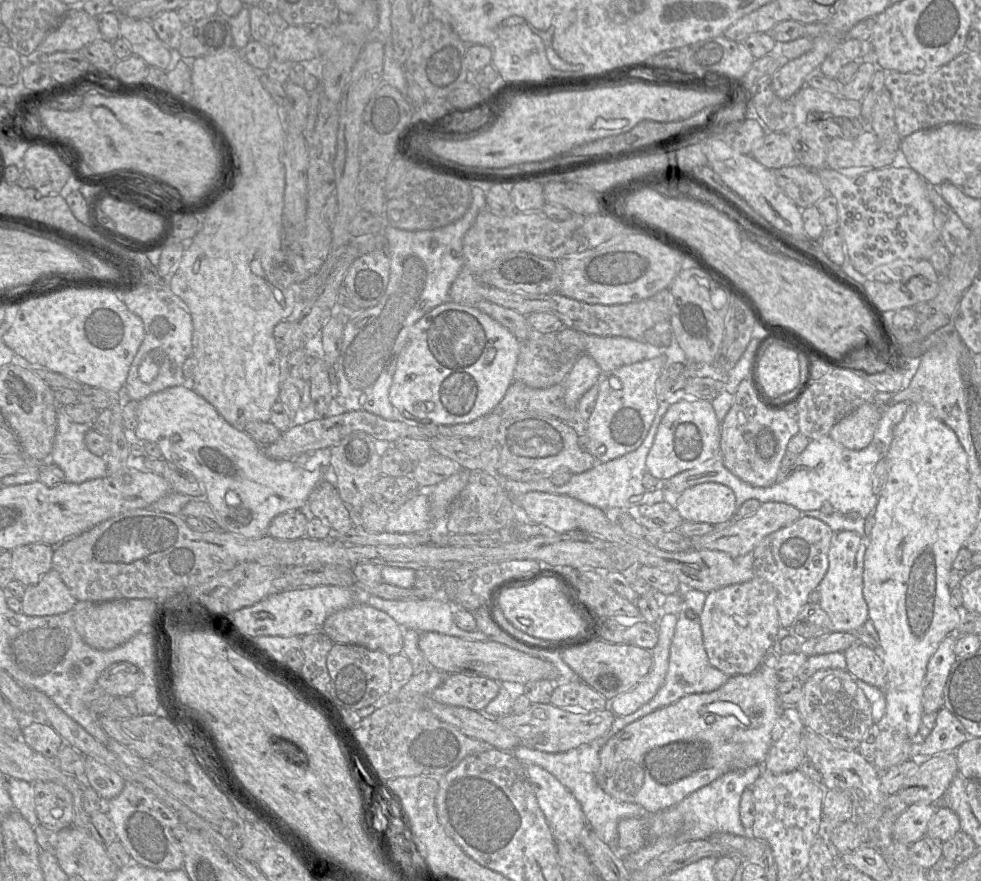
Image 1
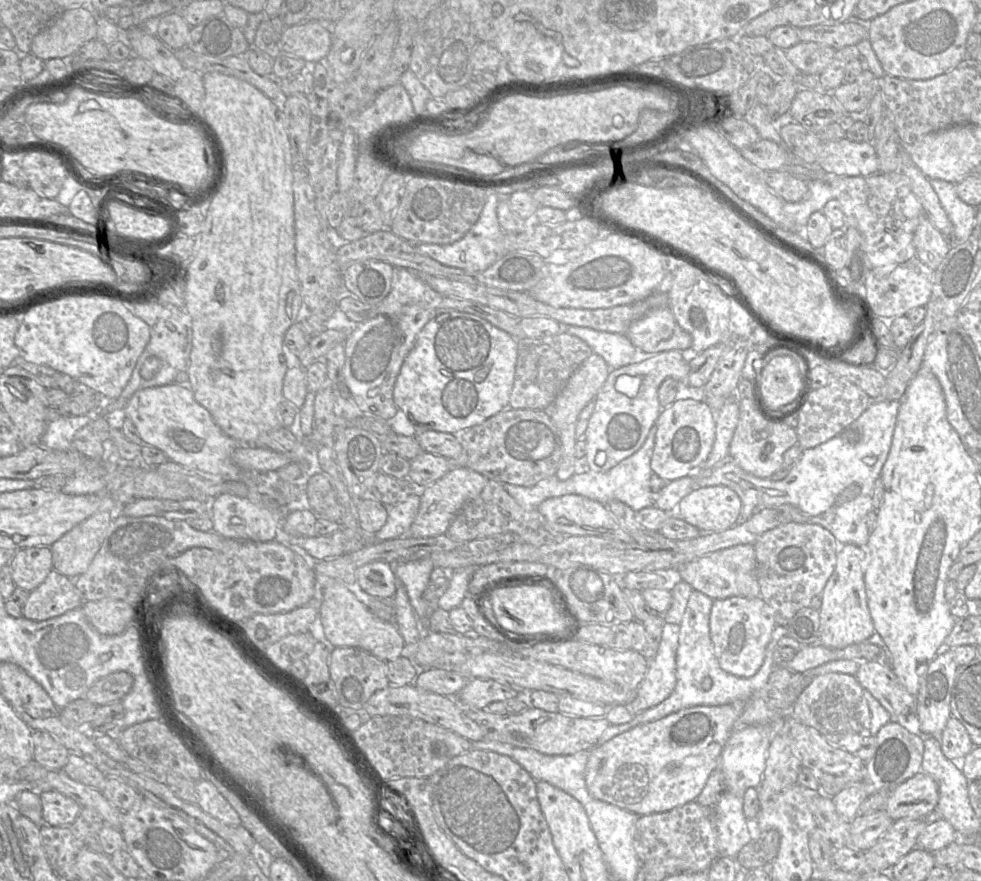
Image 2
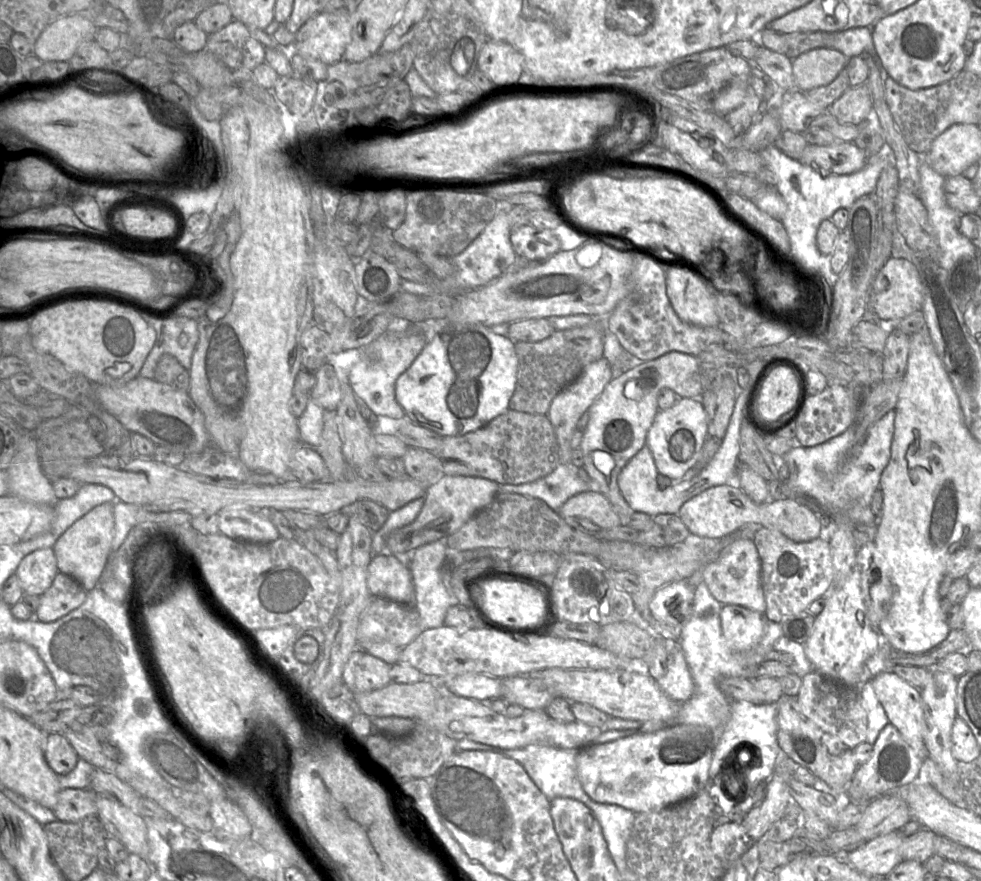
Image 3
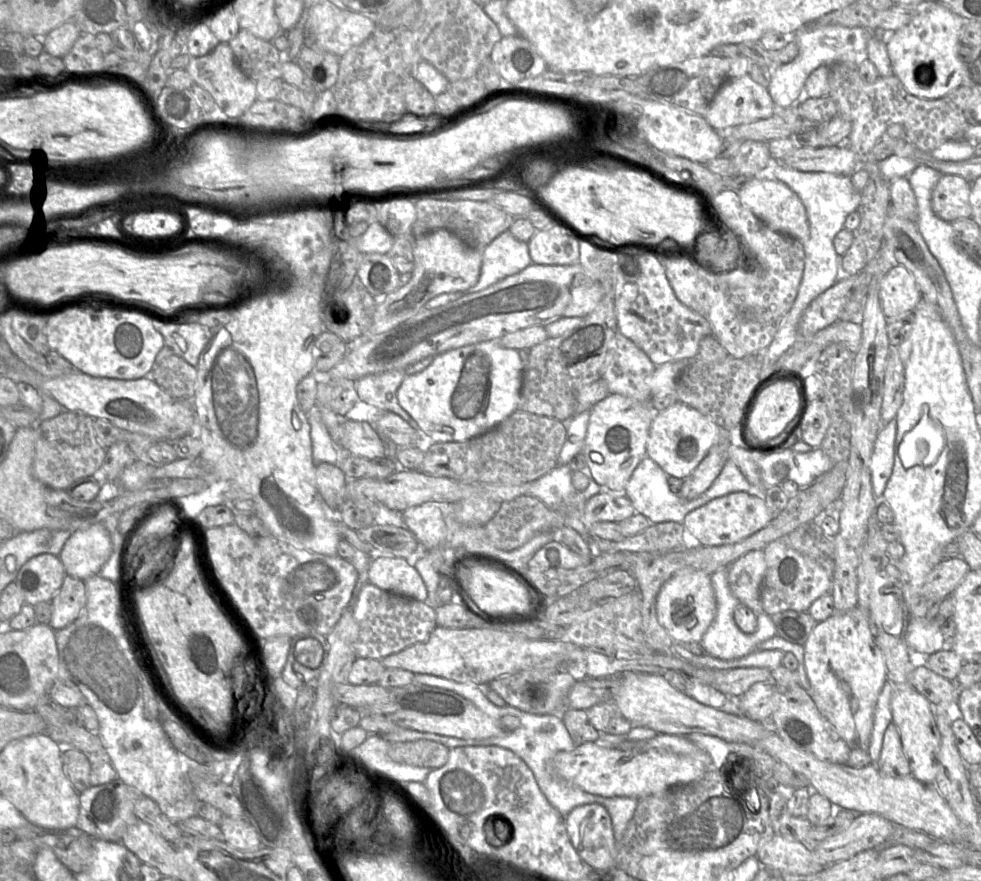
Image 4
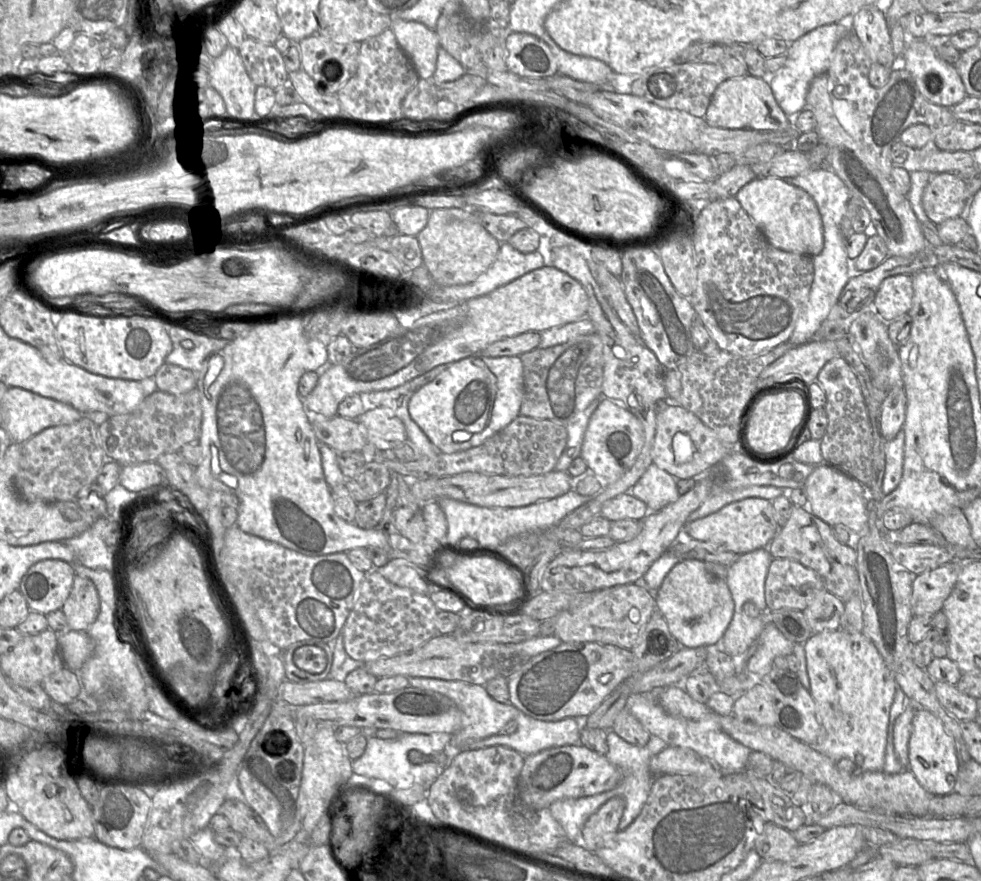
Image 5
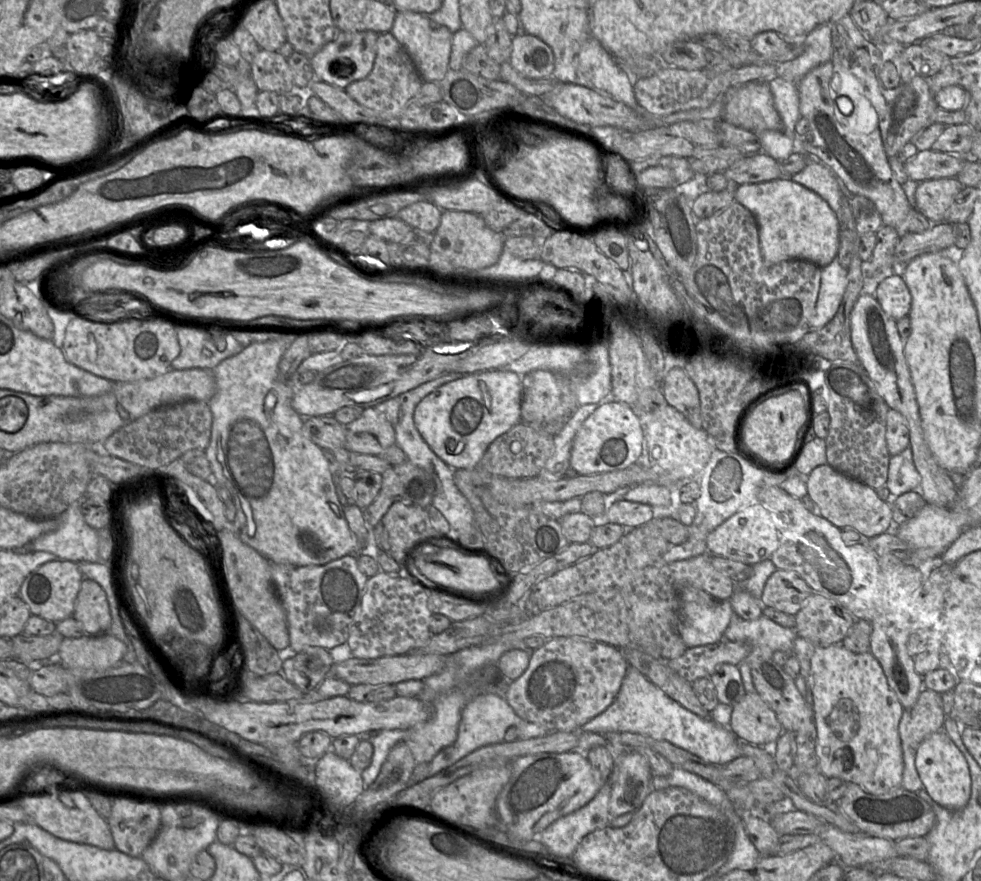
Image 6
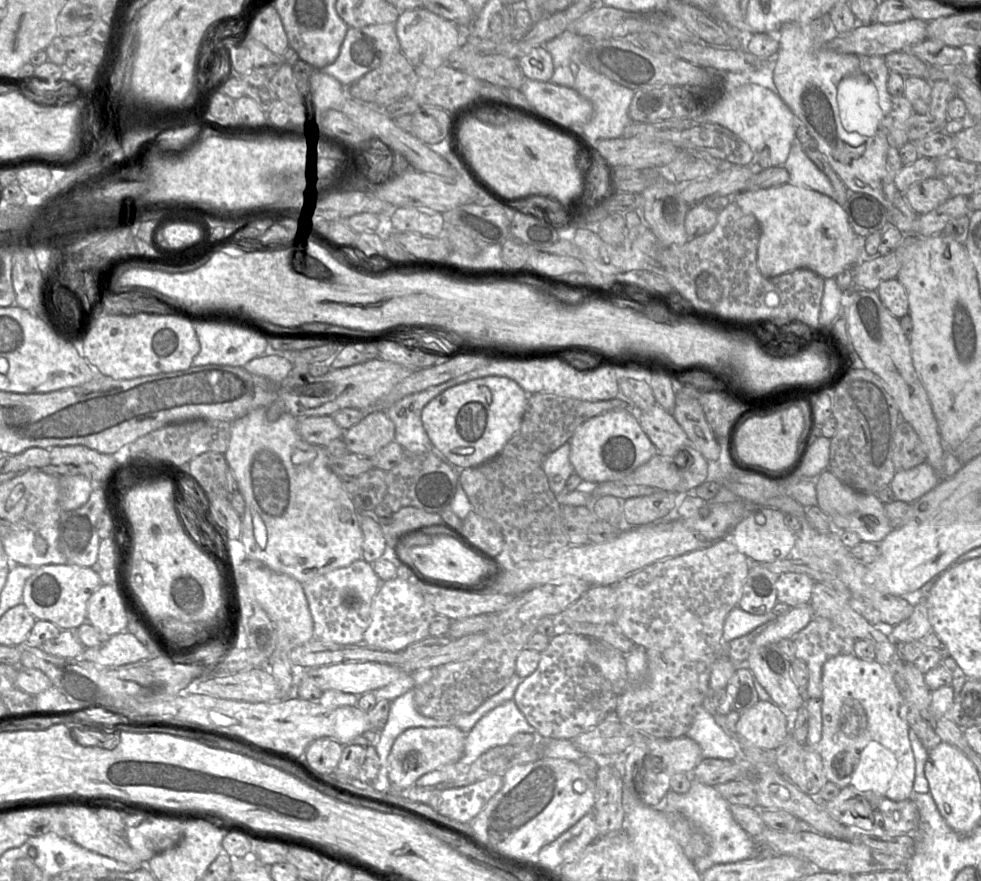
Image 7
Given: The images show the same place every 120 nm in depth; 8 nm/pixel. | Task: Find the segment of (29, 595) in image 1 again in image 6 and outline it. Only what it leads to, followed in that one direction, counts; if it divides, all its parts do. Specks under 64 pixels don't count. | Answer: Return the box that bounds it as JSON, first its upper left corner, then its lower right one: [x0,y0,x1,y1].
[73,578,112,635]

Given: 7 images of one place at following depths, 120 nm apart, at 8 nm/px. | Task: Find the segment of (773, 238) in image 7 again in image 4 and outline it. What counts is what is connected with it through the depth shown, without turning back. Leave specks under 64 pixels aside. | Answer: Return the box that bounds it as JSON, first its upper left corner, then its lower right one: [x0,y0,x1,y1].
[737,178,810,242]

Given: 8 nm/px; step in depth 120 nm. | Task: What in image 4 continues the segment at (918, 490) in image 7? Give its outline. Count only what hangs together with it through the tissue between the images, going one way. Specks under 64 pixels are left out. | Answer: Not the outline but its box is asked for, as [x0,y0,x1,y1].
[869,419,897,501]

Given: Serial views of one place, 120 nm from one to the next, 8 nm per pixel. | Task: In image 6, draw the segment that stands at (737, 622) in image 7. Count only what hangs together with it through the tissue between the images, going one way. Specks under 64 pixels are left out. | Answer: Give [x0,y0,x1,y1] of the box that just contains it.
[724,614,796,665]

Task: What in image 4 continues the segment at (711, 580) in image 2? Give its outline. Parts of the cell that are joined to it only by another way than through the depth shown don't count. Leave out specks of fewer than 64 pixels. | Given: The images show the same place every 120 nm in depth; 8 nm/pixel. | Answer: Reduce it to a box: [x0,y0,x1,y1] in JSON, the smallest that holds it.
[728,550,766,616]

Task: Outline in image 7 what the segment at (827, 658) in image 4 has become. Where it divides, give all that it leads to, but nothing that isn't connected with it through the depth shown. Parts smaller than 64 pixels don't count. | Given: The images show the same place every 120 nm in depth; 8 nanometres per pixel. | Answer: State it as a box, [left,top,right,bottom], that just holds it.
[817,654,915,801]

